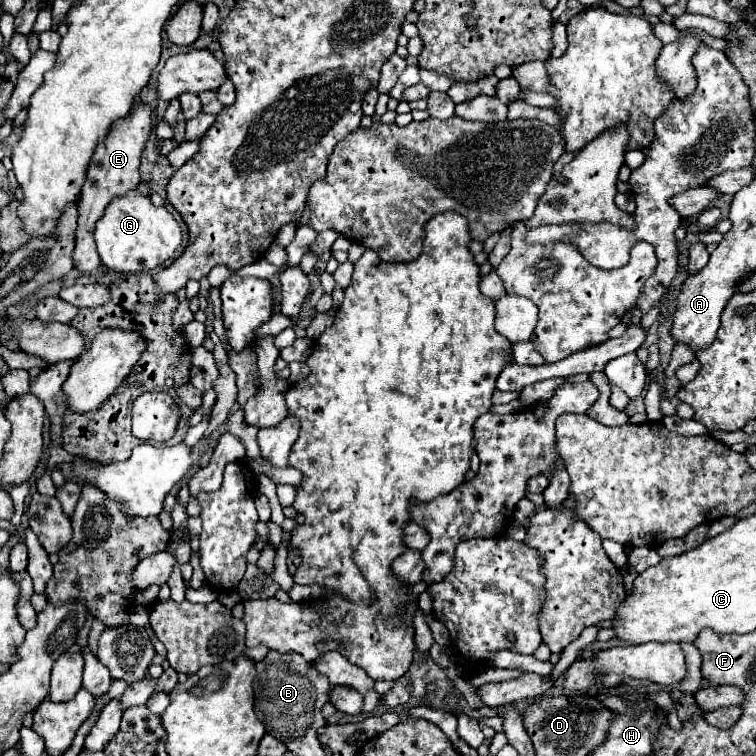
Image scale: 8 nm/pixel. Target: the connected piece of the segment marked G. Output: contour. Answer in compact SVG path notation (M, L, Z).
M131 191L121 199L113 199L105 215L95 225L97 253L103 265L117 273L139 273L165 265L173 259L181 245L181 227L165 207L155 207L149 197Z

